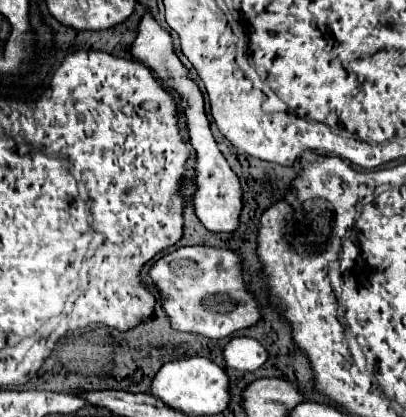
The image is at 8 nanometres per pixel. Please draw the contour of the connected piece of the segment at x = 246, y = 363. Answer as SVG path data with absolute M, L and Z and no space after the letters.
M233 337L225 347L223 355L225 355L225 363L239 371L255 371L269 357L265 347L251 337Z

